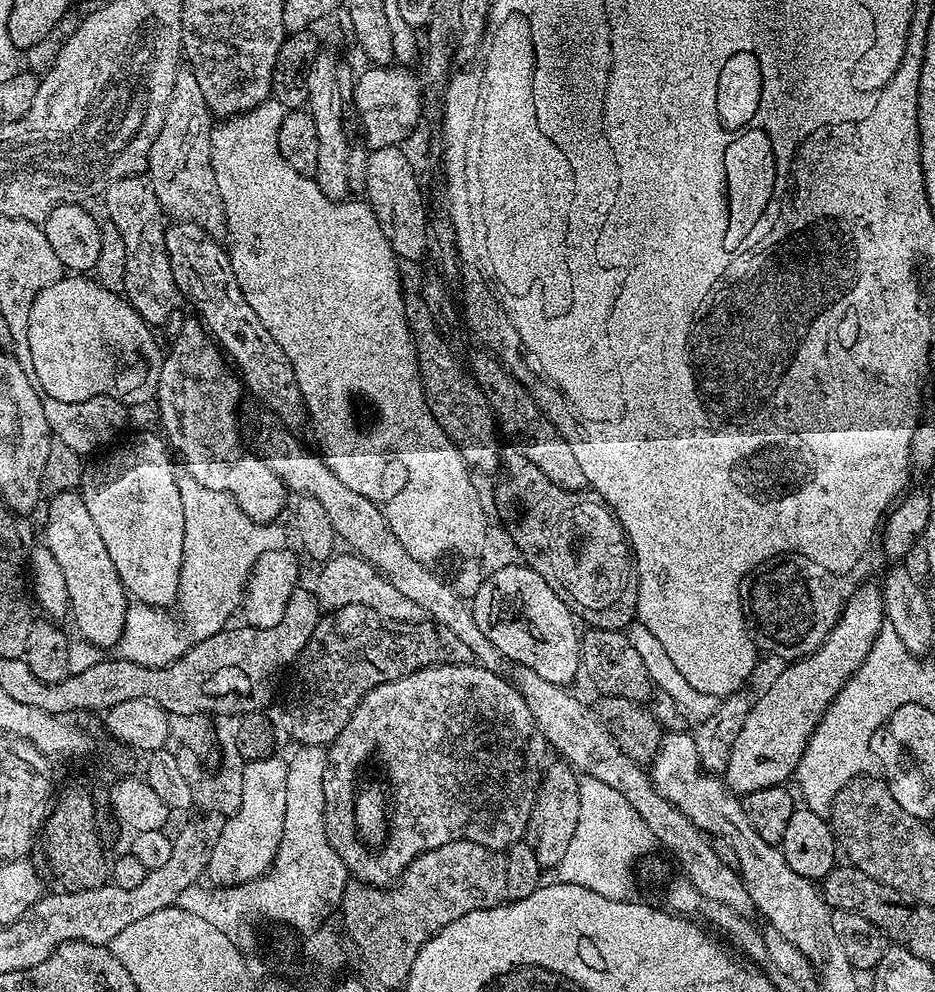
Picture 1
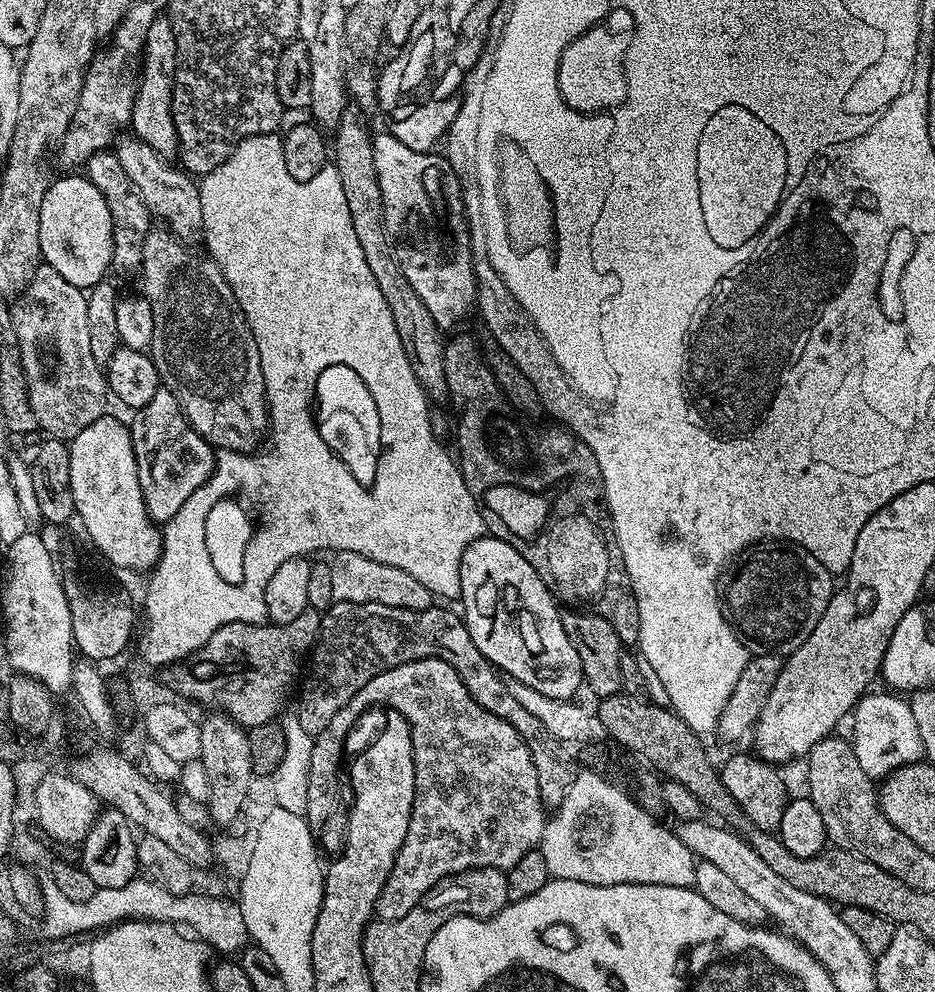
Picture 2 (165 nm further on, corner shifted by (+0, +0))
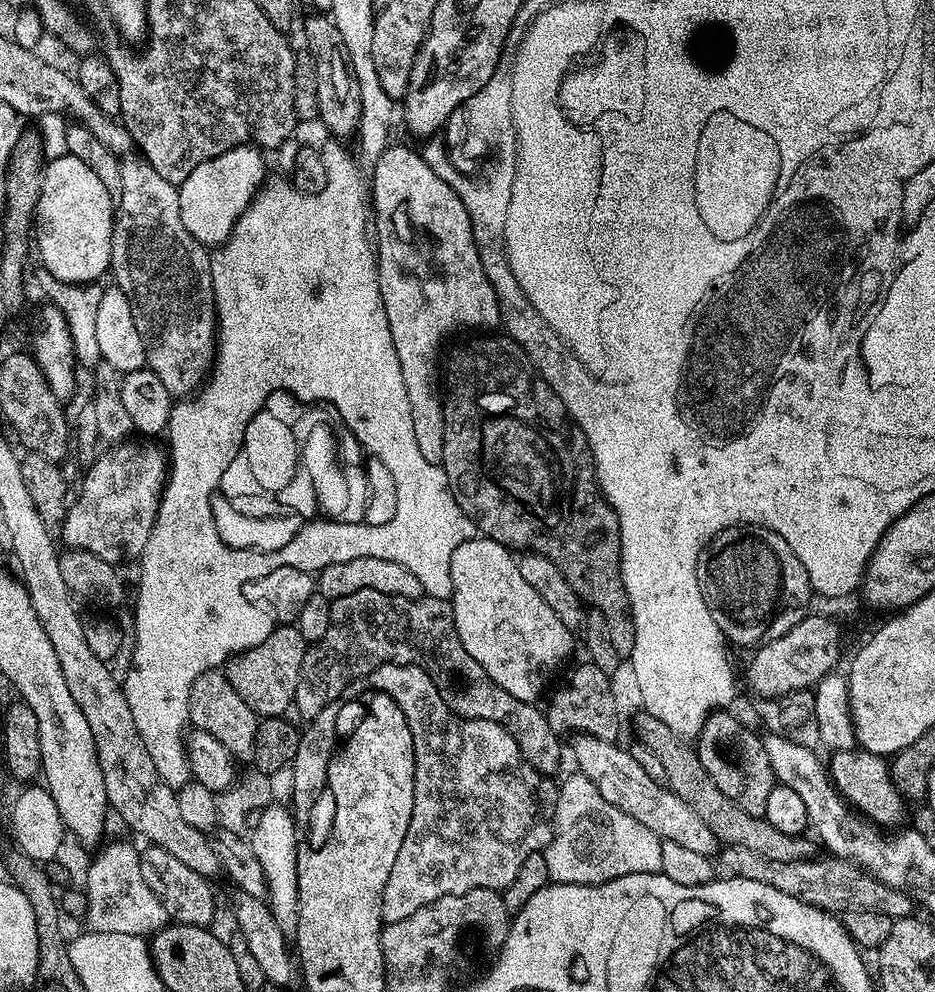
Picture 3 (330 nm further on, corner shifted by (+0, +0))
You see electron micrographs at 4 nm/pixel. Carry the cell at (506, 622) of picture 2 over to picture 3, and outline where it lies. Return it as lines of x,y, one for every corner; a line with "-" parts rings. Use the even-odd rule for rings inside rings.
473,538
462,542
454,550
454,558
450,558
450,603
466,654
506,694
536,702
540,691
549,687
548,679
555,674
556,667
571,654
573,633
558,622
558,614
523,580
516,561
510,549
497,540

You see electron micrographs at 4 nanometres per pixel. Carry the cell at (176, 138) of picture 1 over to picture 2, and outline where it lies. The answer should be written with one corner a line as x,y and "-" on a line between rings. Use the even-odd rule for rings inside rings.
167,15
157,16
150,26
144,43
142,57
142,75
140,89
136,91
136,101
132,111
131,131
145,140
162,157
172,158
177,155
176,127
172,117
172,77
176,74
176,43
174,30

